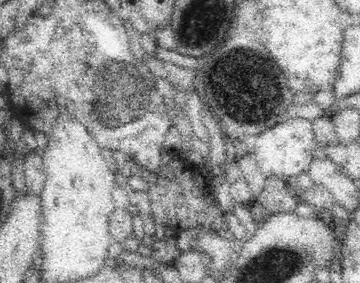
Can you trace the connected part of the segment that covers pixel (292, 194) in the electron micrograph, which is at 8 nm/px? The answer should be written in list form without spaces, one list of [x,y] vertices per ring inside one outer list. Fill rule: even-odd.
[[[271,175],[266,177],[264,189],[254,203],[264,207],[265,221],[269,216],[279,212],[293,212],[301,200],[300,188],[297,184]],[[267,213],[269,216],[266,217]]]

